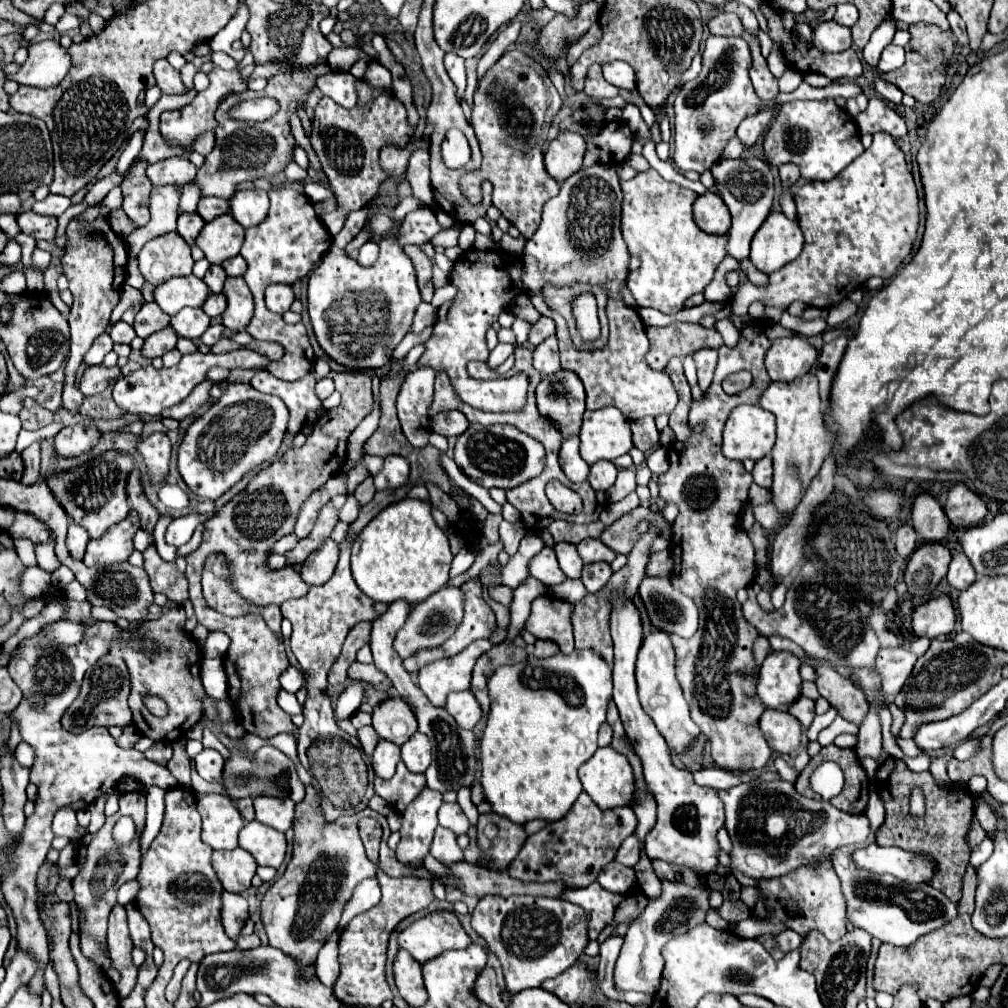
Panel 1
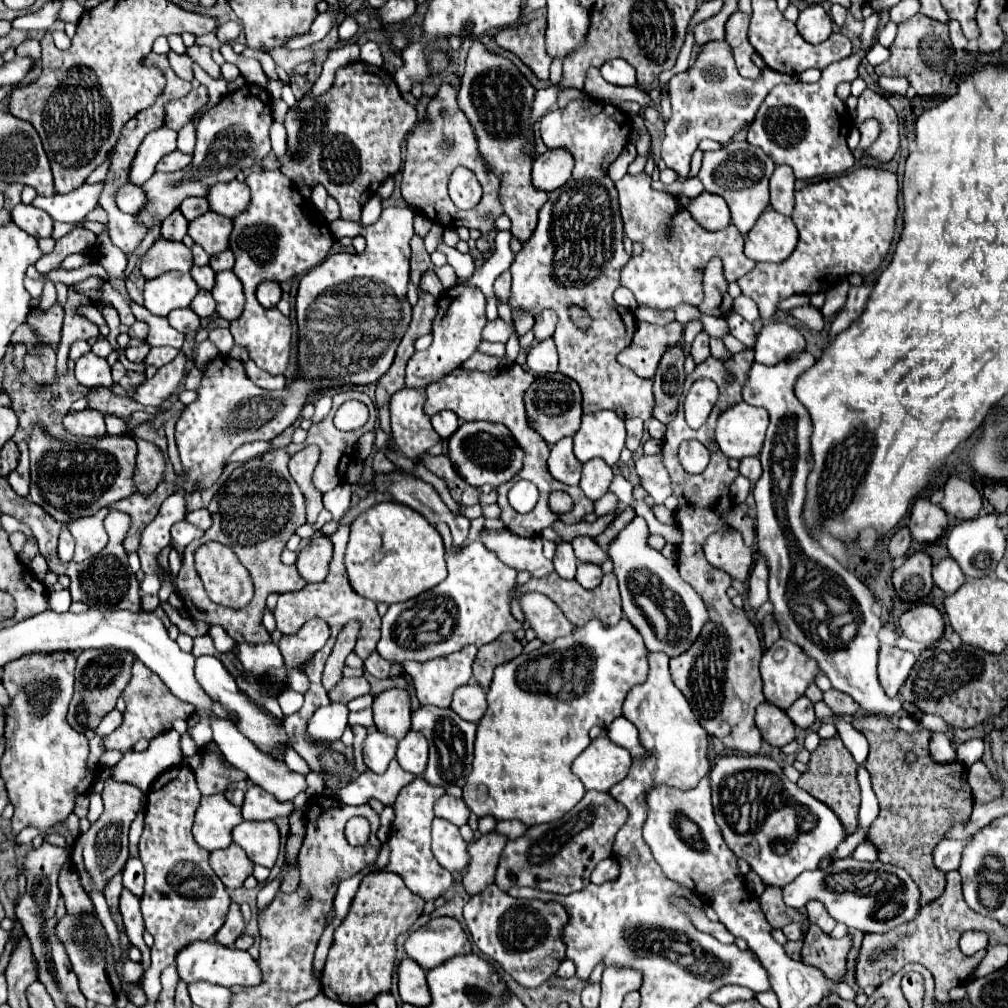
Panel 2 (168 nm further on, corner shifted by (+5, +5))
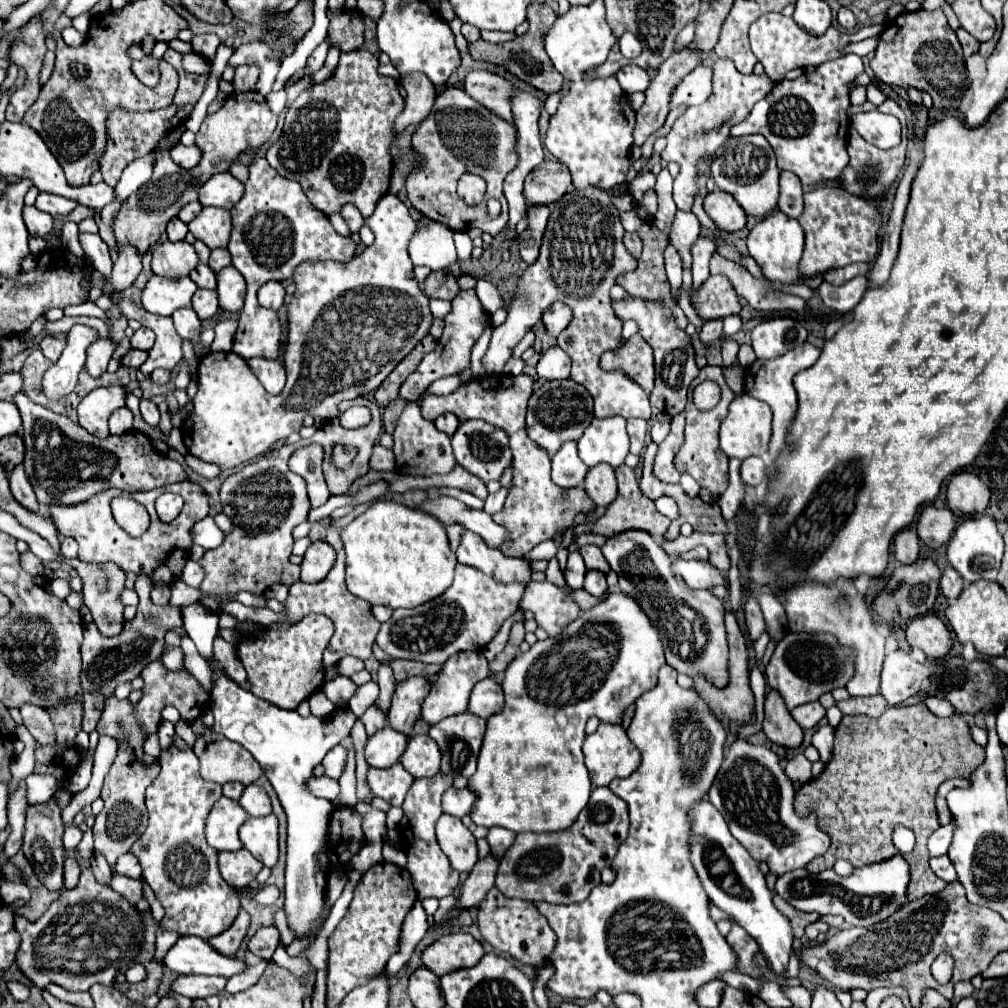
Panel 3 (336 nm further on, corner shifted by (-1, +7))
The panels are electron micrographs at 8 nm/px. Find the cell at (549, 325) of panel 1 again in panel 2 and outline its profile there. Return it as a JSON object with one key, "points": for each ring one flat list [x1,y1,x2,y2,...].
{"points":[[545,309,541,315,535,317,535,327,533,327,535,339,537,339,537,341,545,341,545,339,553,337,555,325,557,325,557,315,555,315,555,311]]}

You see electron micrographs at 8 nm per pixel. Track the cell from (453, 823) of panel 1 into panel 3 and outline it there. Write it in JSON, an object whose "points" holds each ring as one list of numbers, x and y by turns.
{"points":[[449,787,443,793,443,813,449,813,453,817,461,819,461,817,469,815,473,803,475,803,475,795,469,789]]}

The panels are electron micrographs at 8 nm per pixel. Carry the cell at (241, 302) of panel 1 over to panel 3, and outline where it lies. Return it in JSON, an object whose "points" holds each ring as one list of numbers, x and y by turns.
{"points":[[225,267,217,275,217,295,219,295,219,307,231,313,241,311,243,299,245,299,245,279,237,269]]}

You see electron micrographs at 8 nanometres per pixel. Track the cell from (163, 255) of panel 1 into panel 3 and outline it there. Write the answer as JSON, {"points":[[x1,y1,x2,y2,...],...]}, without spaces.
{"points":[[163,241,153,251,151,269,155,275,161,275,161,277,185,277,193,271,197,263,199,263,199,257,191,243]]}

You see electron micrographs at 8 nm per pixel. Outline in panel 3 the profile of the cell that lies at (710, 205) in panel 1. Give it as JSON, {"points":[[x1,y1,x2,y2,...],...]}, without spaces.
{"points":[[711,191,705,197,705,213,711,217,711,221,725,231,737,231,745,227,745,211,741,205,725,191]]}

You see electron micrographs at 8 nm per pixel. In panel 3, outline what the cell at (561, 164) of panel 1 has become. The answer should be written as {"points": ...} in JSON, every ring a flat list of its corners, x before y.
{"points":[[543,161,525,179,527,205,551,205,571,189,571,173,559,161]]}

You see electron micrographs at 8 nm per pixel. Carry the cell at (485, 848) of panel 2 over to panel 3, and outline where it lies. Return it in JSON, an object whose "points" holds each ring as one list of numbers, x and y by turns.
{"points":[[491,853,485,859,479,859,473,867,473,871,469,873,469,877,465,879,465,883,461,885,461,895,459,895,459,907,467,909,467,907,477,907,485,895,489,893,489,889,495,885,495,873,499,867,499,859,493,857]]}

